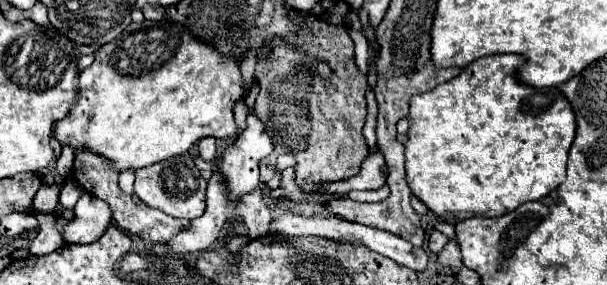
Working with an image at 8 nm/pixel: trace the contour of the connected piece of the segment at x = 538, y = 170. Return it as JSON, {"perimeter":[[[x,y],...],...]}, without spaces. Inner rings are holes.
{"perimeter":[[[518,54],[482,56],[466,66],[456,78],[430,92],[410,98],[410,130],[404,144],[406,182],[412,194],[436,216],[470,212],[496,218],[516,210],[524,202],[548,196],[566,178],[568,146],[576,134],[572,108],[558,88],[530,88],[516,80],[516,68],[524,64]]]}

